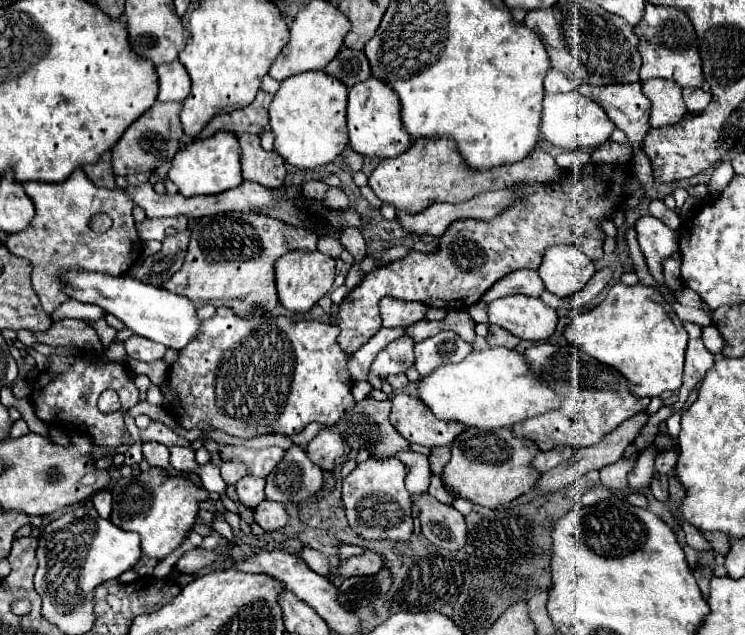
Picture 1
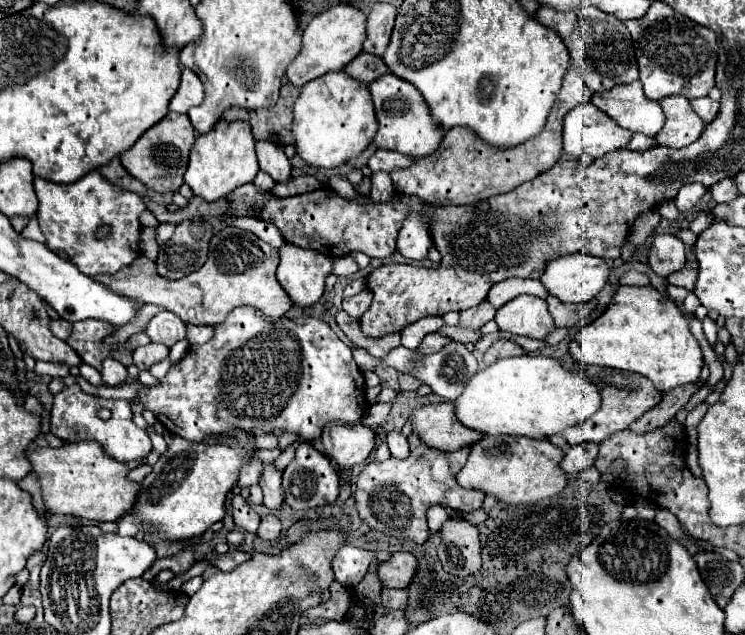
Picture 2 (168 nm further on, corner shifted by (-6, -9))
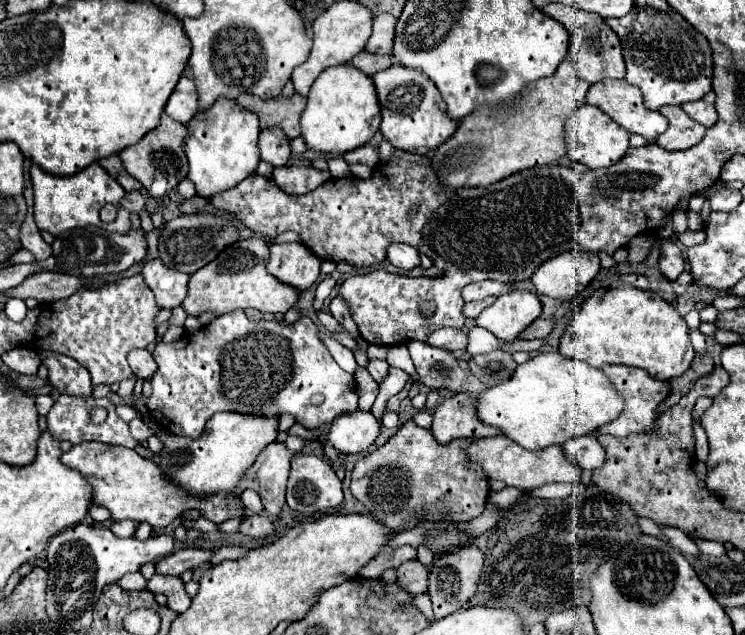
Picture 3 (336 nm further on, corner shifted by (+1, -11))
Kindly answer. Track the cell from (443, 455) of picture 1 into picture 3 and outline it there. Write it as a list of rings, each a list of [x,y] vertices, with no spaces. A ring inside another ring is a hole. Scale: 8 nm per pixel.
[[[410,419],[382,447],[356,463],[350,485],[352,495],[374,519],[396,531],[416,527],[414,515],[424,507],[430,511],[430,517],[442,517],[444,513],[450,513],[458,523],[476,519],[486,507],[490,481],[482,467],[468,459],[466,449],[470,443],[472,439],[454,439],[446,445],[438,445],[430,429],[422,429]]]

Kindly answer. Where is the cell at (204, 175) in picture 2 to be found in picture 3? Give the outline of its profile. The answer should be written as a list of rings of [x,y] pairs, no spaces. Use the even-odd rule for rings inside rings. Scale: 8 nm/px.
[[[218,97],[212,107],[198,111],[186,127],[188,137],[184,139],[184,153],[190,163],[188,179],[196,185],[196,193],[200,197],[212,197],[226,187],[234,187],[246,179],[246,175],[256,171],[256,165],[260,163],[260,123],[256,113],[240,107],[236,99]]]

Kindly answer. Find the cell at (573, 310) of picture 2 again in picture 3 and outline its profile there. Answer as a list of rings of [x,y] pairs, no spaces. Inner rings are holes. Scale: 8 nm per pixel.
[[[536,319],[532,325],[528,325],[518,339],[544,339],[550,335],[550,331],[554,329],[554,319],[546,321],[546,319]]]

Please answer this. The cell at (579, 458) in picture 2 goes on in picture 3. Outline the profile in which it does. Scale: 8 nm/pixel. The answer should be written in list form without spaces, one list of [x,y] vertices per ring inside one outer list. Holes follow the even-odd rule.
[[[586,435],[584,439],[572,439],[564,445],[564,449],[568,451],[570,459],[574,463],[578,463],[580,469],[592,471],[592,469],[602,467],[606,461],[606,451],[592,435]]]

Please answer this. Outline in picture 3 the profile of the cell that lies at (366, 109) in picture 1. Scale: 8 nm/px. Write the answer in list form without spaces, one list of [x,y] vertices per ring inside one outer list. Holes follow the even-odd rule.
[[[396,63],[390,69],[376,73],[372,79],[382,107],[380,131],[384,139],[390,141],[394,147],[416,155],[426,155],[454,135],[458,121],[448,115],[442,95],[426,73]]]

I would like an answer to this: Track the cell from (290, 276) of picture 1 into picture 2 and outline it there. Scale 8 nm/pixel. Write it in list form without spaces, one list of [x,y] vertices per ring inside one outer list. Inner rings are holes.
[[[287,243],[279,249],[281,263],[277,281],[297,307],[315,305],[325,289],[325,279],[333,273],[333,259],[319,251]]]

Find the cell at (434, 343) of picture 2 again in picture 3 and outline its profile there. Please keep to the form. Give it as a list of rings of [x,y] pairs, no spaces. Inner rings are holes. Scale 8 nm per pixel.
[[[438,329],[428,337],[428,343],[432,343],[434,347],[440,347],[440,349],[446,349],[446,351],[466,349],[468,331],[466,329]]]

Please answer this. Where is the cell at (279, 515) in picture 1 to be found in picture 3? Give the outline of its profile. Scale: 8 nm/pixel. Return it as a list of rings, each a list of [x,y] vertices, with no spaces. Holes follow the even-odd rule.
[[[250,515],[246,517],[240,527],[238,527],[240,533],[248,535],[248,537],[264,537],[272,531],[272,521],[266,517],[266,515]]]

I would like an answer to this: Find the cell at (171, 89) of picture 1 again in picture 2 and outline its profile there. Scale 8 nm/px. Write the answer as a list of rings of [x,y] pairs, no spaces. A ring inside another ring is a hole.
[[[183,67],[181,85],[179,85],[177,93],[173,95],[169,109],[175,113],[187,113],[191,107],[199,105],[201,101],[203,101],[203,83],[191,69]]]

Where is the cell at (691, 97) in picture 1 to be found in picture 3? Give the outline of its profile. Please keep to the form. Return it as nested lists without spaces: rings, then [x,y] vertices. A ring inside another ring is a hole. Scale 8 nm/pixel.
[[[692,101],[692,103],[684,103],[682,109],[698,123],[702,123],[704,127],[712,127],[718,119],[718,113],[716,113],[716,107],[706,103],[706,101]]]

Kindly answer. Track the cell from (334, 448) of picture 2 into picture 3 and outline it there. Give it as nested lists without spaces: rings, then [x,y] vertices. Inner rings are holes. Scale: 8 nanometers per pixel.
[[[352,411],[332,421],[328,441],[342,453],[366,451],[380,433],[380,421],[370,411]]]

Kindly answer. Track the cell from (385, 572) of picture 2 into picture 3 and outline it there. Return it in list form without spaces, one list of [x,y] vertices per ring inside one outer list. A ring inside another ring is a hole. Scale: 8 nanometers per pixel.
[[[406,561],[396,569],[398,581],[414,595],[428,591],[428,569],[420,561]]]

